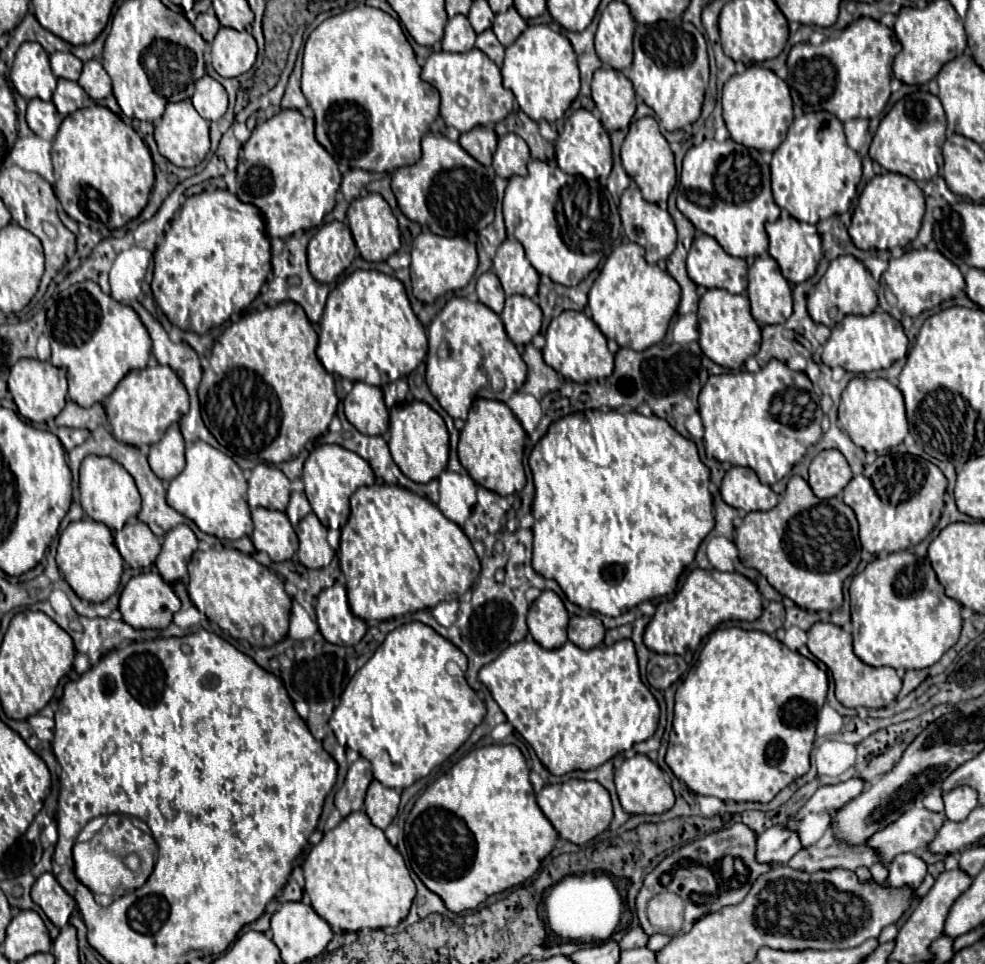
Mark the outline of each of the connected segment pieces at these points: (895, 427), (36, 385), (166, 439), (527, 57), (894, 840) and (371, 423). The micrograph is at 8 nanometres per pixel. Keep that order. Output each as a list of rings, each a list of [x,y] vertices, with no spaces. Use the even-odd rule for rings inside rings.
[[[854,377],[842,393],[838,405],[838,421],[842,425],[842,431],[846,431],[848,437],[868,453],[880,453],[890,447],[896,447],[908,435],[902,393],[888,379]]]
[[[20,359],[10,369],[8,389],[14,397],[18,413],[24,419],[34,421],[34,423],[44,423],[48,419],[54,419],[64,409],[64,401],[66,401],[66,393],[68,393],[64,371],[56,369],[48,361],[38,361],[38,359]]]
[[[178,423],[170,425],[164,437],[150,447],[148,463],[162,481],[174,479],[184,469],[184,439]]]
[[[529,25],[510,47],[506,47],[502,77],[504,87],[514,91],[520,109],[534,121],[544,119],[554,123],[562,119],[580,93],[580,73],[574,49],[563,33],[552,30],[549,25]]]
[[[912,807],[904,815],[900,815],[898,821],[888,825],[886,829],[874,833],[868,843],[862,847],[874,847],[880,853],[880,863],[890,865],[890,861],[904,851],[916,853],[920,849],[928,847],[928,841],[936,837],[940,831],[940,825],[944,825],[946,815],[936,813],[930,809],[918,809]]]
[[[354,383],[344,399],[348,421],[364,435],[384,435],[388,431],[388,409],[380,387]]]

